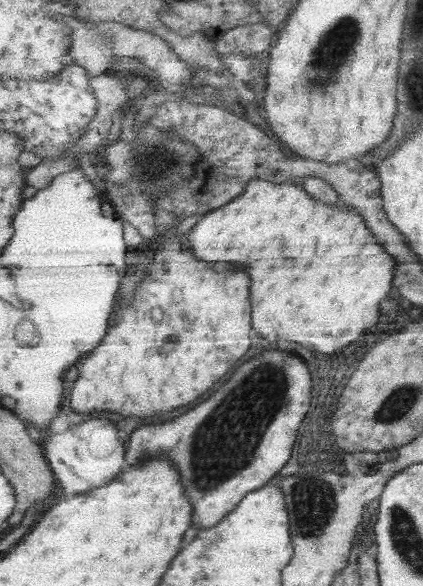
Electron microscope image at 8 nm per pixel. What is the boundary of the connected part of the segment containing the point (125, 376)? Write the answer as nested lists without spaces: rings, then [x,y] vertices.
[[[175,233],[167,234],[166,241],[159,245],[157,255],[153,253],[155,263],[148,266],[149,277],[137,287],[133,303],[116,309],[103,343],[77,364],[81,377],[68,390],[75,412],[109,411],[125,417],[173,413],[209,393],[251,349],[251,277],[239,265],[207,263],[195,259],[193,253],[185,255]]]

